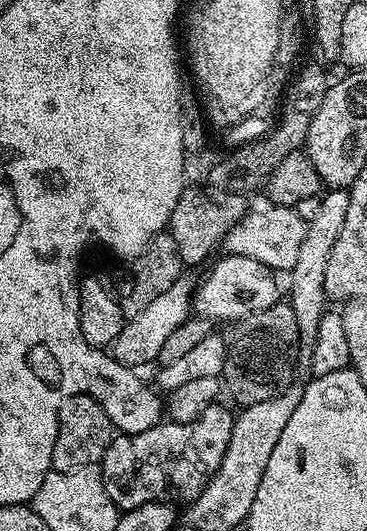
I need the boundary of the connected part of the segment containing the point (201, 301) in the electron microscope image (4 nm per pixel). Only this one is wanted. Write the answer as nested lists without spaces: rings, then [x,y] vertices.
[[[221,256],[221,261],[211,262],[212,270],[204,277],[194,293],[194,309],[199,316],[207,317],[213,323],[235,322],[251,313],[266,311],[266,307],[281,300],[280,289],[276,286],[277,274],[253,257]]]

